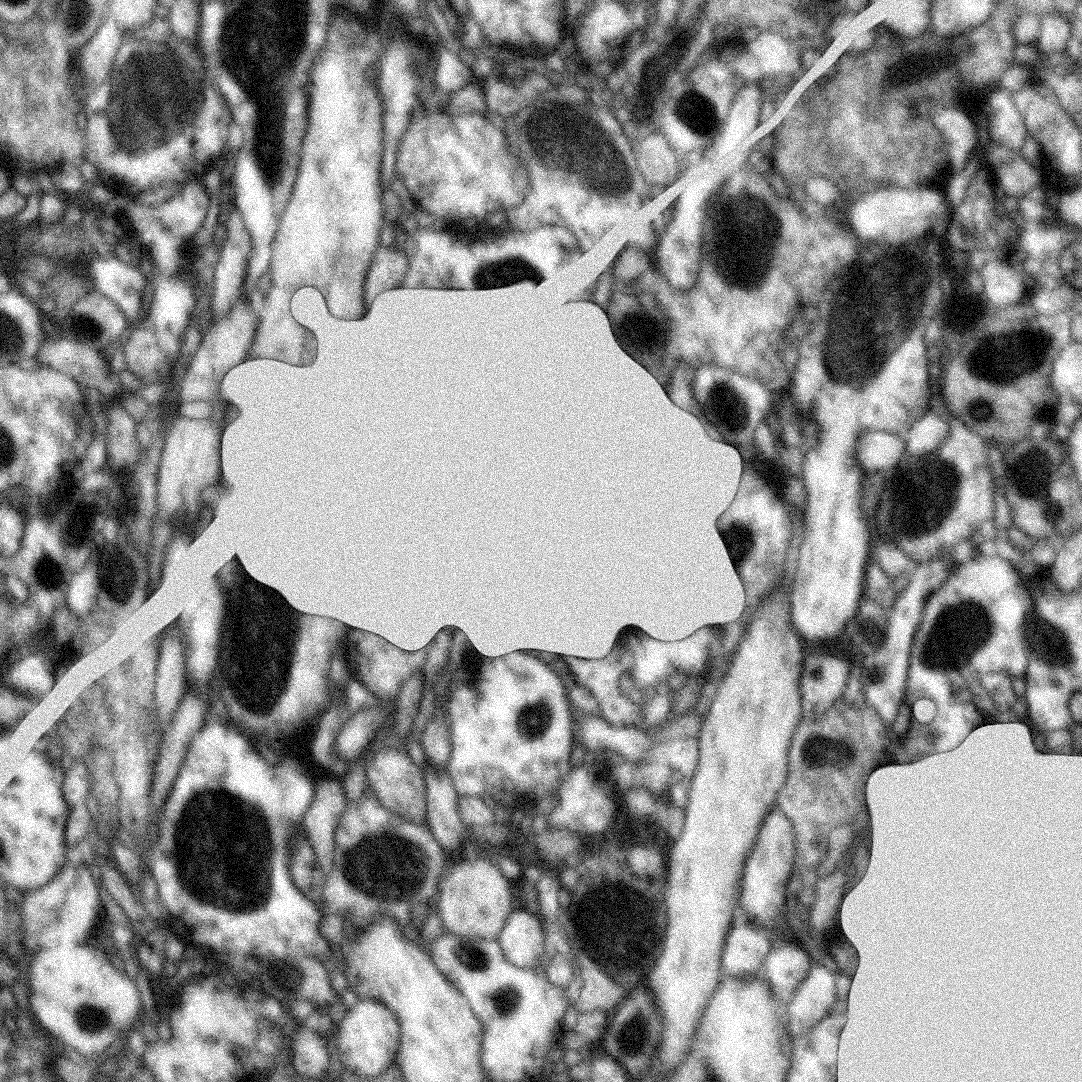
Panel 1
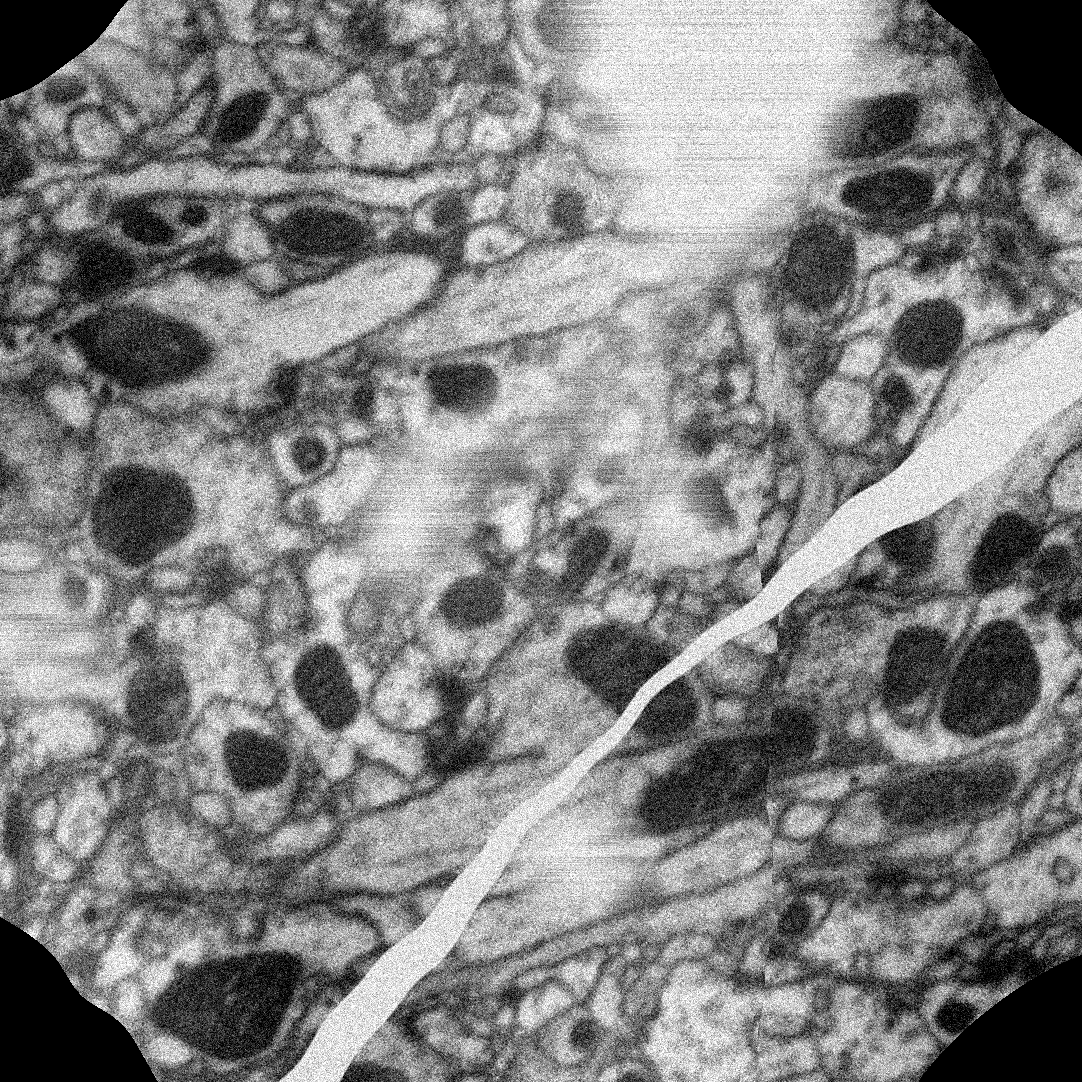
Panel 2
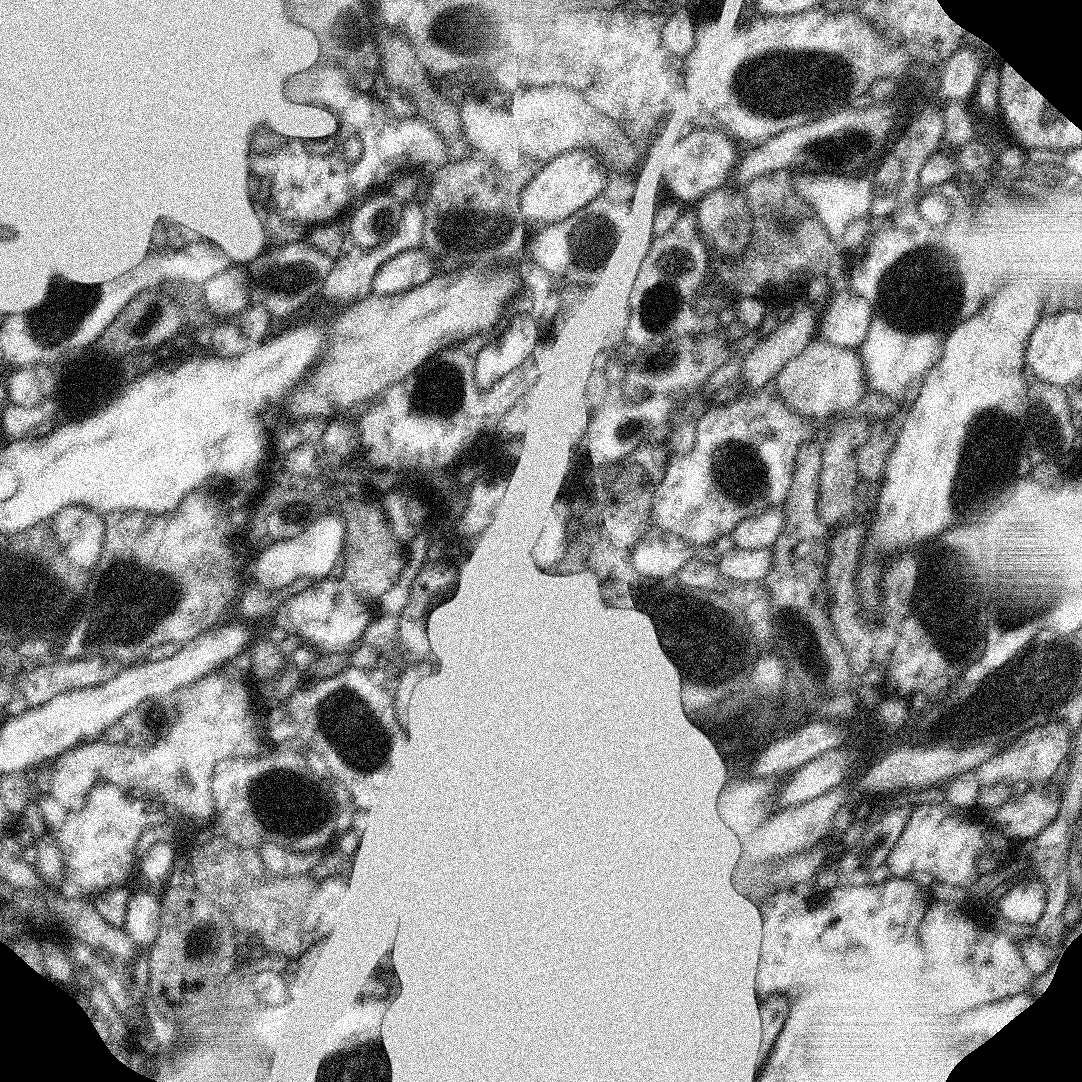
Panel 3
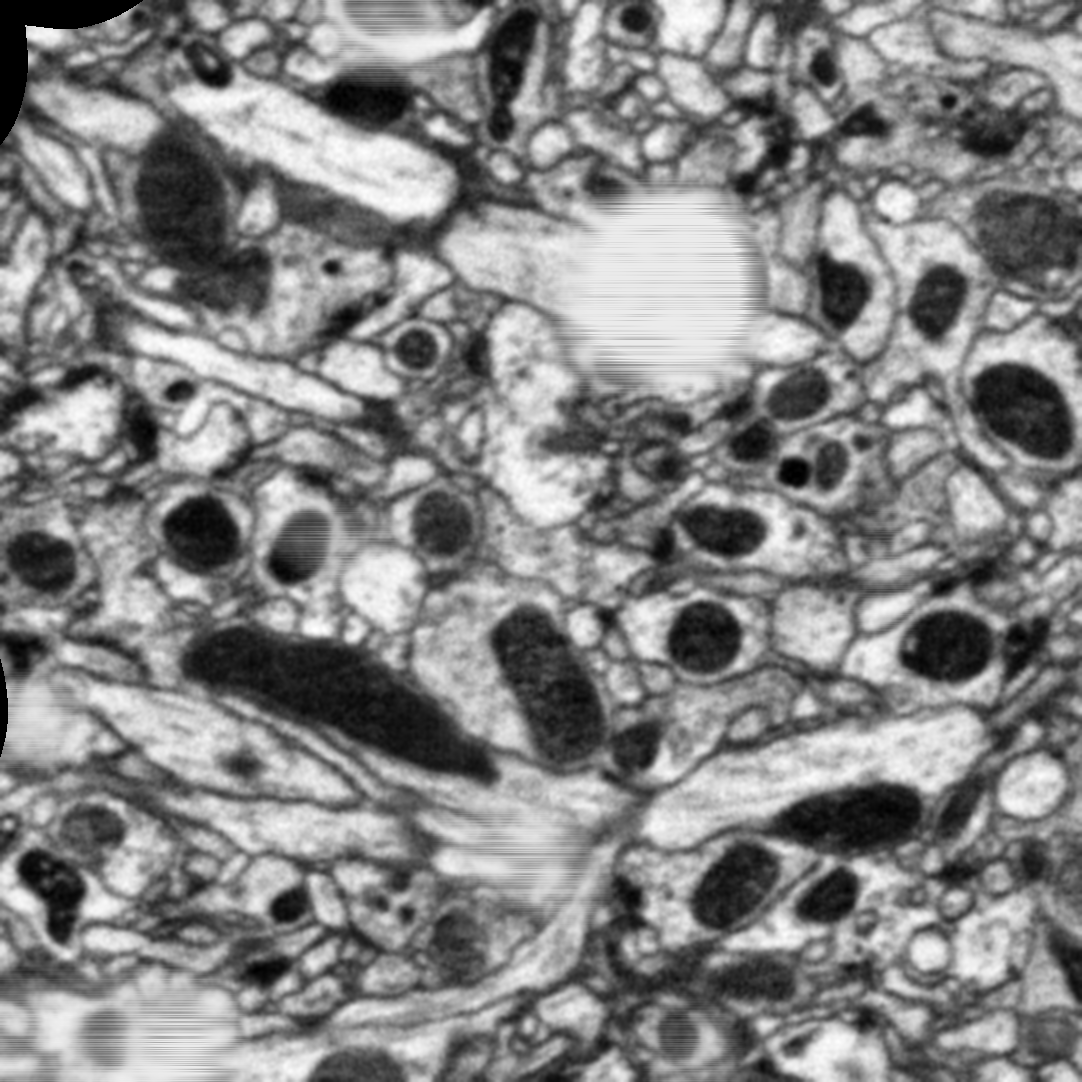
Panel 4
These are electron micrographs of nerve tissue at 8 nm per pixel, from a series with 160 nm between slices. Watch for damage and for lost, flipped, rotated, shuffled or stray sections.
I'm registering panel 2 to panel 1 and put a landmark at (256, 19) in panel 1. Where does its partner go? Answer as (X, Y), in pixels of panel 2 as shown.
(210, 1029)

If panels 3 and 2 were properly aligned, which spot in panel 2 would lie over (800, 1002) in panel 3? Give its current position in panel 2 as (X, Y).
(699, 1072)

